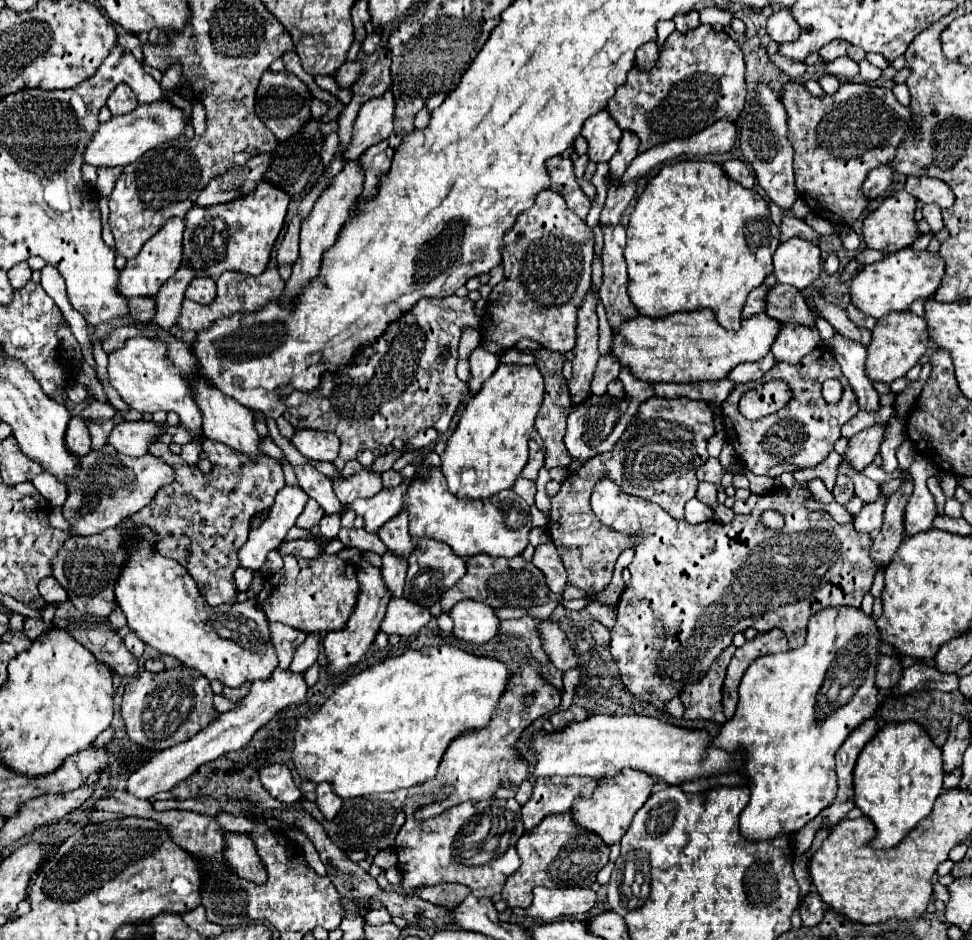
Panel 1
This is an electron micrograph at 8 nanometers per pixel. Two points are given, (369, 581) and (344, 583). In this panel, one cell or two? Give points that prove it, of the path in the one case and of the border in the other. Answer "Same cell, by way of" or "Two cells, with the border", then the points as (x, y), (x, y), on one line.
Two cells, with the border (322, 637), (328, 631), (344, 630), (345, 624), (348, 624), (349, 616), (352, 616), (353, 608), (356, 608), (357, 596), (360, 594), (357, 564)

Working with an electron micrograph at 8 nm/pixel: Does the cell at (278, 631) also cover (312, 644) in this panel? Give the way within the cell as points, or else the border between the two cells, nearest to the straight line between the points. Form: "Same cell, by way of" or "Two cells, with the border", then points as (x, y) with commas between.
Two cells, with the border (288, 670), (296, 649), (304, 643), (308, 634)

